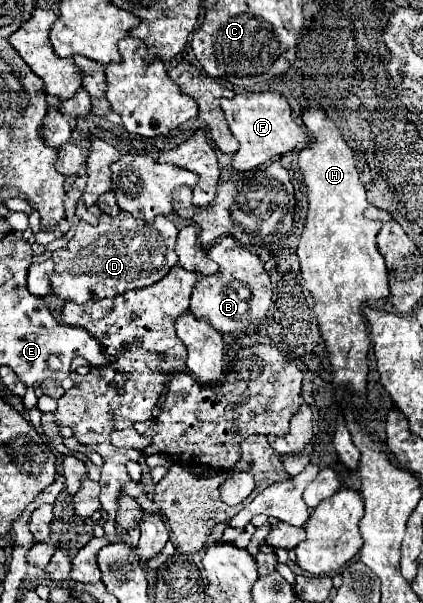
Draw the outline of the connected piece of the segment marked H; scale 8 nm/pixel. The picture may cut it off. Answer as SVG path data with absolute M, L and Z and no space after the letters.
M316 101L304 105L300 117L312 133L312 143L306 145L298 155L298 173L306 193L302 189L298 191L300 197L296 195L292 199L308 199L306 223L296 249L300 271L304 287L314 299L320 335L326 341L326 349L332 361L334 385L342 387L344 383L350 383L350 389L366 391L366 355L370 339L366 333L362 309L370 301L388 297L388 273L384 259L376 249L380 221L370 221L364 217L364 209L368 207L366 189L356 169L354 151L342 139L334 121Z

